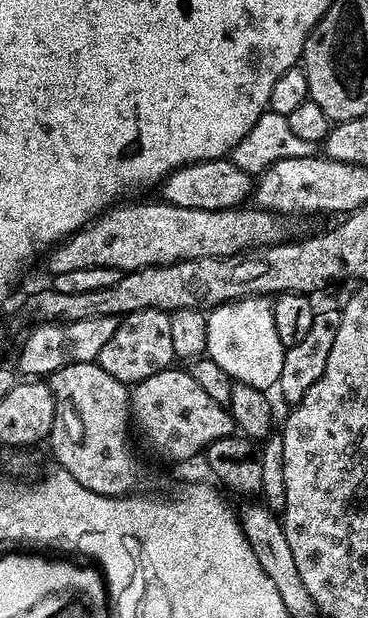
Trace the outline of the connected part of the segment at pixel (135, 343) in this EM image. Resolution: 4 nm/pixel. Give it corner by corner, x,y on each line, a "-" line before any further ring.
141,309
137,313
129,313
120,318
117,333
105,341
97,360
99,367
117,377
117,381
134,385
145,381
145,377
153,377
153,373
168,370
176,362
173,353
173,341
169,321
170,314
157,309

